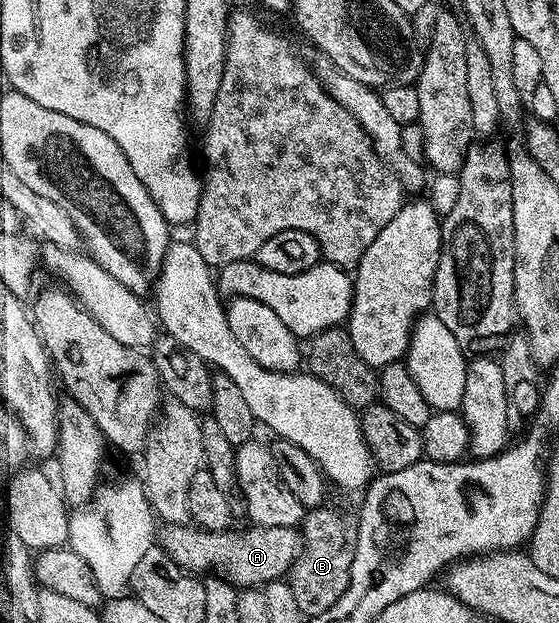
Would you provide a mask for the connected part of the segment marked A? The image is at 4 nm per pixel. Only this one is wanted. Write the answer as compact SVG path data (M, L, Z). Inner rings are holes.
M163 524L156 533L156 545L167 553L181 569L195 575L213 573L234 584L235 588L257 588L289 574L302 550L302 535L296 527L249 526L248 531L236 529L212 532L193 524Z

